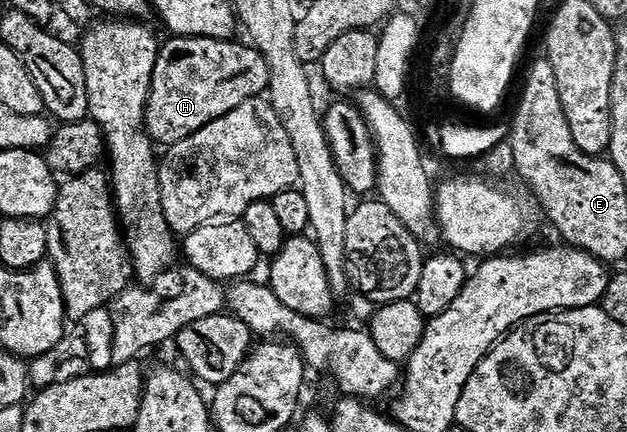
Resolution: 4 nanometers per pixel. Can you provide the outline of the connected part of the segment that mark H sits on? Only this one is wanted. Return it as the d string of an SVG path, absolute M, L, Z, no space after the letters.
M170 38L170 43L160 48L157 53L157 60L155 61L155 73L151 81L151 93L147 101L147 109L145 110L145 129L153 138L154 144L160 145L162 148L168 149L175 146L179 141L183 141L187 137L191 137L195 133L199 133L199 129L203 129L207 125L211 125L211 121L215 121L219 117L223 117L227 113L231 113L231 109L239 109L239 105L243 105L249 99L255 99L264 96L269 89L269 62L265 60L265 54L258 51L252 45L237 43L238 41L230 40L213 40L213 39L189 39L189 38Z

